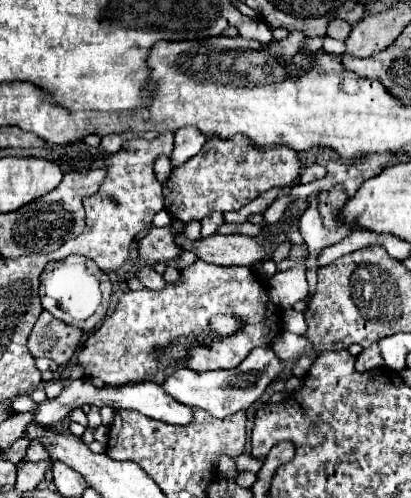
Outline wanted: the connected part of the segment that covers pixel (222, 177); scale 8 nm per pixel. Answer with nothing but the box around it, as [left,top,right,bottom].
[164,137,300,221]

